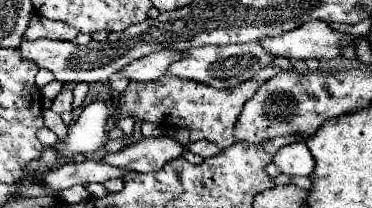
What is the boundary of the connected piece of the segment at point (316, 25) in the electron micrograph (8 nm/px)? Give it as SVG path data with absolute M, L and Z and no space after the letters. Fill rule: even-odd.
M309 21L307 25L281 33L279 37L263 37L259 45L271 55L307 61L337 57L347 41L355 43L355 37L333 31L325 21Z

